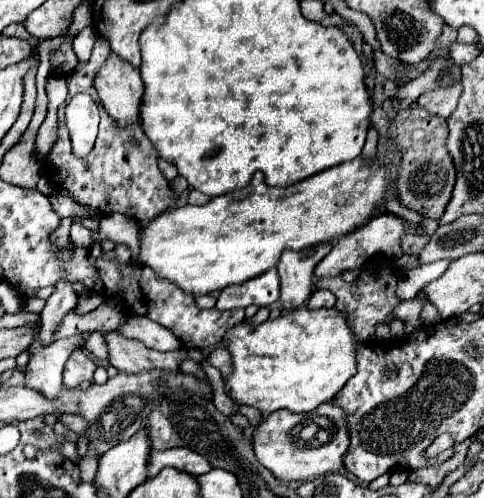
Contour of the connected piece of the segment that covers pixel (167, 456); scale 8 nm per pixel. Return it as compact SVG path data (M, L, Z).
M170 448L170 450L152 450L150 454L150 472L148 472L148 478L156 476L162 468L178 468L178 470L184 470L188 474L194 474L194 476L200 476L204 472L210 472L212 470L212 464L206 456L200 456L198 452L190 450L190 448Z

